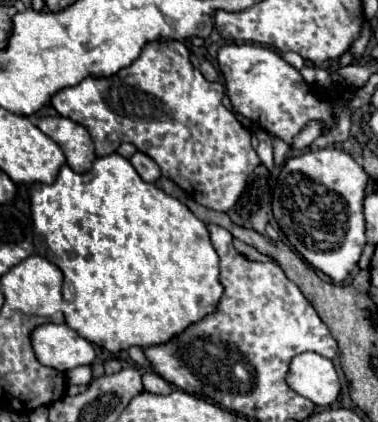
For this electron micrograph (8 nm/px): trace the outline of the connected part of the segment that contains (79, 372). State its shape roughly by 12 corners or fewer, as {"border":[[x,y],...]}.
{"border":[[89,366],[69,370],[69,384],[89,384],[91,368]]}

